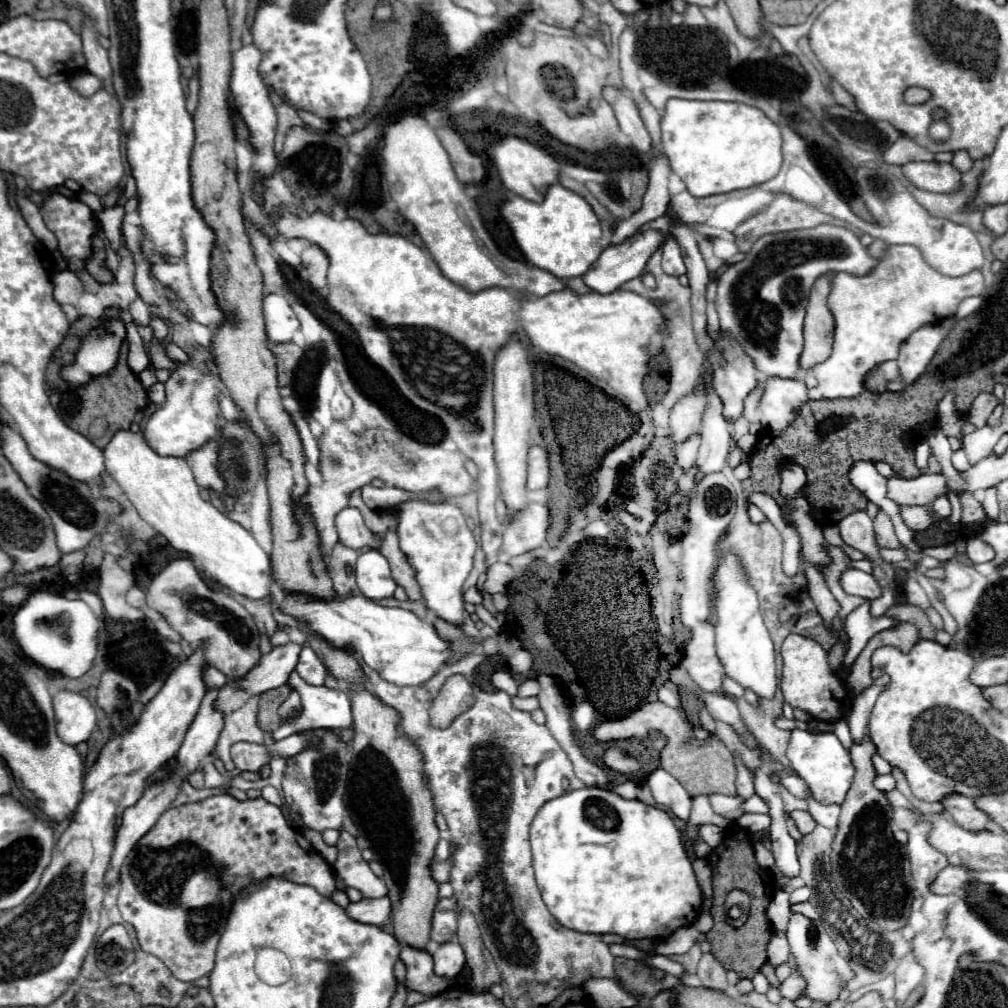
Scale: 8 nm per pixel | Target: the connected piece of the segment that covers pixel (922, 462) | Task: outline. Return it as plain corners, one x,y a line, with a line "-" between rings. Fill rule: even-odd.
921,441
921,443
917,445
917,449
915,449
915,463
917,463
917,467
921,469
921,473
927,471
927,459
929,459
929,455
931,455
931,451
929,451
927,441

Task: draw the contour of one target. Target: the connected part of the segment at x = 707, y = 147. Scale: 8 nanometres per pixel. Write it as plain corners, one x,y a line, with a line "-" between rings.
669,99
661,119
661,149
661,153
669,159
671,171
681,177
693,197
709,197
761,185
775,177
781,167
779,127
771,119
767,119
763,111
743,103

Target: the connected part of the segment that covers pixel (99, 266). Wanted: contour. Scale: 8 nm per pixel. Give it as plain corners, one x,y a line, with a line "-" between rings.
93,237
93,257
87,261
87,271
99,283
113,283
113,273
105,265
105,243
101,237

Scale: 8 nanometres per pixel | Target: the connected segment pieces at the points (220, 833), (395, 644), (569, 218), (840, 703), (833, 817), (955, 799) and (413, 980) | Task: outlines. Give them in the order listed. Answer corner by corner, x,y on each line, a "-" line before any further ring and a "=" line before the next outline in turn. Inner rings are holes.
223,793
201,803
167,809
159,817
155,827
141,837
121,867
121,893
117,905
123,919
135,927
137,941
145,953
161,959
177,979
195,981
209,975
215,967
215,949
231,911
229,897
235,897
235,893
247,883
269,875
309,885
325,897
331,897
335,891
331,865
307,839
301,841
285,821
279,807
267,803
263,797
237,801
=
285,595
281,609
283,613
305,623
311,633
325,637
333,647
353,649
385,681
401,687
427,683
453,657
449,641
439,637
431,623
419,619
413,611
381,607
361,595
349,599
337,597
335,601
327,603
305,595
=
559,183
549,187
543,203
533,203
523,197
511,197
501,209
503,219
509,223
525,259
539,269
547,269
559,279
583,275
601,253
597,245
601,237
601,225
593,207
585,201
583,195
565,189
=
789,635
783,643
783,677
781,677
781,691
785,701
793,709
803,709
813,719
819,721
837,721
847,707
851,705
847,685
829,669
827,665
827,651
815,643
813,639
801,635
=
814,798
807,801
808,812
815,821
825,827
835,827
839,820
839,805
821,805
=
951,795
943,801
945,805
945,815
953,817
961,827
965,829
971,829
971,831
977,831
979,829
987,829
991,817
987,817
987,813
983,813
969,797
965,795
=
403,947
401,959
407,965
405,983
409,989
415,989
425,997
435,997
449,987
447,979
433,973
433,955
429,951
417,947

